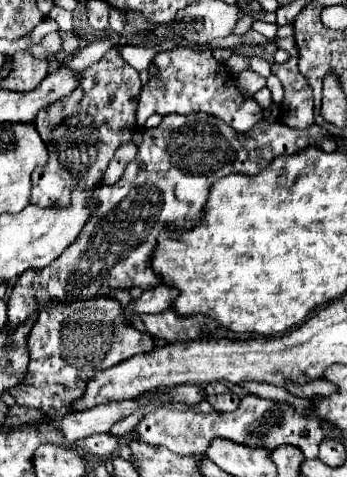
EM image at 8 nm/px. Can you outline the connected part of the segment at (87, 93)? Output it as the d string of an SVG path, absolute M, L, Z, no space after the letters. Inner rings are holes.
M111 47L101 61L83 71L77 89L69 97L47 105L37 113L35 127L47 145L49 161L45 167L35 169L33 173L33 205L69 205L69 193L73 187L85 189L101 181L115 149L135 129L135 97L141 89L139 85L139 73L125 63L117 47ZM101 109L109 111L105 119L99 115ZM81 147L95 149L95 155L81 155Z

